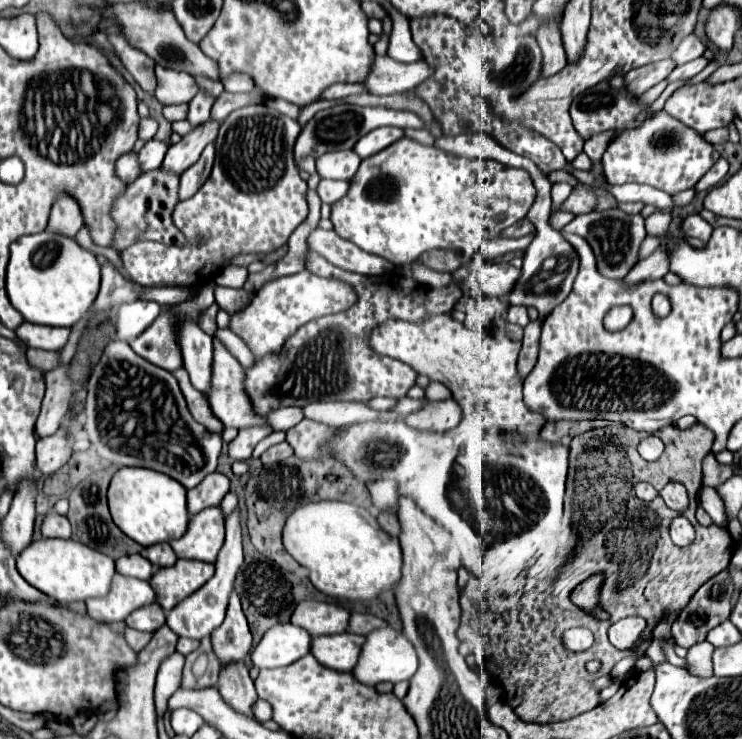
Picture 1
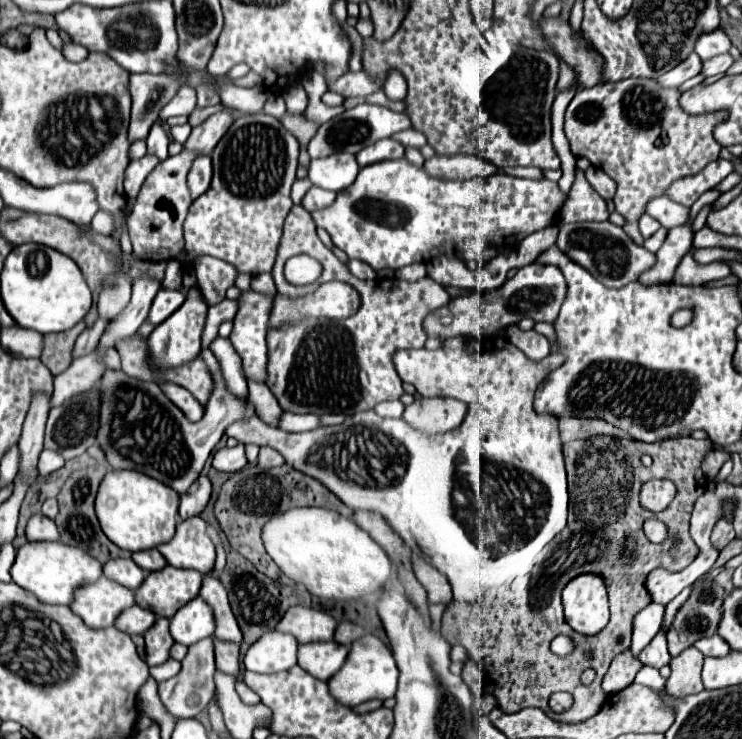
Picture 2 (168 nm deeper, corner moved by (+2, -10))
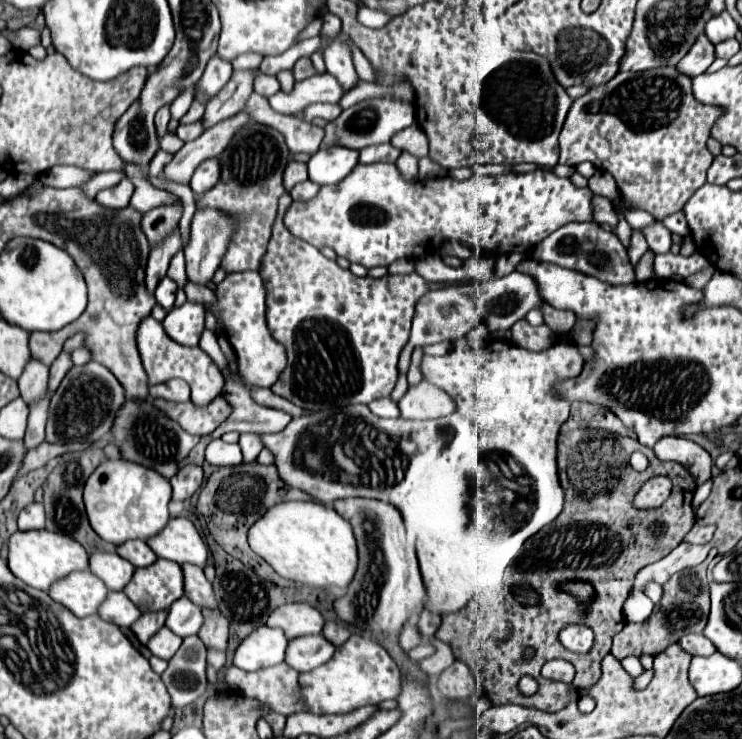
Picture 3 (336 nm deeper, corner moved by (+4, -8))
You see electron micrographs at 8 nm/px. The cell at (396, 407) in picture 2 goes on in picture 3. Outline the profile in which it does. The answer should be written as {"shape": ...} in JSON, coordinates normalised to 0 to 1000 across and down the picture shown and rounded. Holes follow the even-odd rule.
{"shape":[[[511,539],[511,541],[503,541],[497,547],[500,558],[508,560],[508,563],[519,563],[519,566],[535,566],[538,563],[538,552],[535,547],[527,541],[527,539]]]}

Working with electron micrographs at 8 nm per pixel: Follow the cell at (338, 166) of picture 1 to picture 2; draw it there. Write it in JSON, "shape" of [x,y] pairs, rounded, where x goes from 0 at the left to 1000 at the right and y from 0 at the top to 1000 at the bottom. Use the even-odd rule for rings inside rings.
{"shape":[[[454,206],[416,219],[416,244],[438,257],[465,257],[481,241],[484,225],[476,208]]]}

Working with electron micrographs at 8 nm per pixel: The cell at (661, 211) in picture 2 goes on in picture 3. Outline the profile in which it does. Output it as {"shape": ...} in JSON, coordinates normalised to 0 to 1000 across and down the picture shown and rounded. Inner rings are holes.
{"shape":[[[915,284],[915,287],[910,287],[904,295],[896,295],[896,298],[894,298],[894,306],[899,306],[904,314],[918,317],[918,319],[923,319],[923,317],[929,314],[926,298],[923,298],[923,292],[920,292],[920,287],[918,287],[918,284]]]}

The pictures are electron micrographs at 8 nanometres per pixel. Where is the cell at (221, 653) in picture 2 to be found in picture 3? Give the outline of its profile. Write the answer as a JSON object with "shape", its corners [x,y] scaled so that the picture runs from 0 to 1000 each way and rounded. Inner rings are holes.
{"shape":[[[274,825],[274,834],[276,834],[276,842],[268,853],[268,863],[274,866],[274,871],[279,877],[306,882],[309,844],[306,844],[303,834],[298,834],[295,828],[287,828],[287,825]]]}

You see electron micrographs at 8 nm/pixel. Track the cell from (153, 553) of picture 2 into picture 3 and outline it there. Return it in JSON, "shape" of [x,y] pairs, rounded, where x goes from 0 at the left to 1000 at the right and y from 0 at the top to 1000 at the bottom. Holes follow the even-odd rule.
{"shape":[[[174,731],[163,739],[158,739],[158,750],[168,758],[174,758],[182,769],[190,769],[190,766],[204,766],[212,752],[209,747],[193,733],[193,731]]]}

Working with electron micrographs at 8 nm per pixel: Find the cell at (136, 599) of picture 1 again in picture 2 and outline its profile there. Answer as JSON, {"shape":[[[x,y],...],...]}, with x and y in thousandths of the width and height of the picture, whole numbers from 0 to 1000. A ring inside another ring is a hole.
{"shape":[[[136,779],[123,793],[109,793],[109,798],[98,804],[93,823],[109,834],[120,850],[142,850],[152,847],[158,831],[179,817],[182,809],[177,798]]]}

